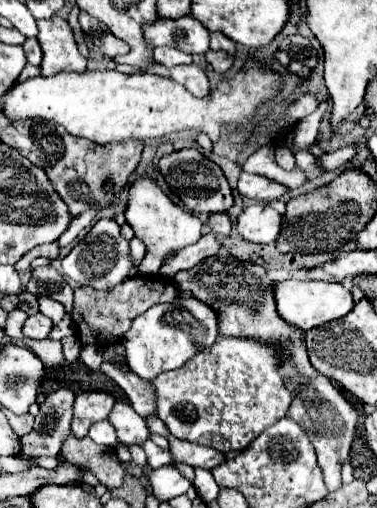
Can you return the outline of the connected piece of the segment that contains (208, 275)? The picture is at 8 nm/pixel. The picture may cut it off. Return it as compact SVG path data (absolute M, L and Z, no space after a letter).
M211 256L199 262L195 268L179 272L175 276L175 284L179 290L191 292L197 300L211 306L219 318L219 336L233 336L233 338L253 338L257 342L277 344L281 352L279 374L285 380L285 386L293 392L295 402L291 402L287 410L287 418L297 422L305 428L311 444L315 446L319 466L325 476L325 484L329 492L339 490L341 486L341 464L349 456L349 448L355 436L357 426L357 412L333 386L329 378L319 374L307 356L305 342L301 340L301 330L291 328L275 308L273 296L273 280L267 276L265 268L253 264L243 266L231 256Z

